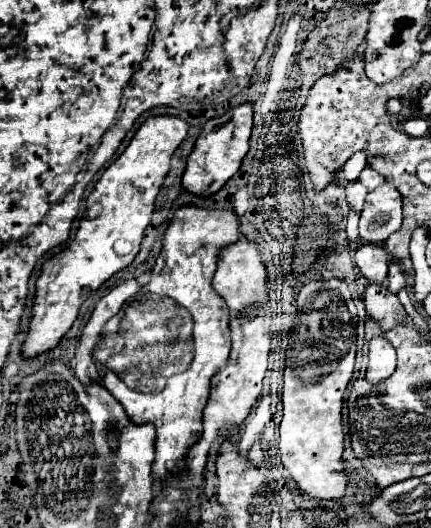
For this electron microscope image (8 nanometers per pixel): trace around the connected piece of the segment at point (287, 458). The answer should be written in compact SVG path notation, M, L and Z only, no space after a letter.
M341 357L333 373L323 377L319 383L305 383L293 377L293 371L287 371L287 381L283 387L283 421L281 421L281 463L291 473L301 491L309 493L319 501L339 501L345 495L349 477L343 477L345 471L341 457L345 451L345 433L341 423L343 393L353 375L355 357Z

